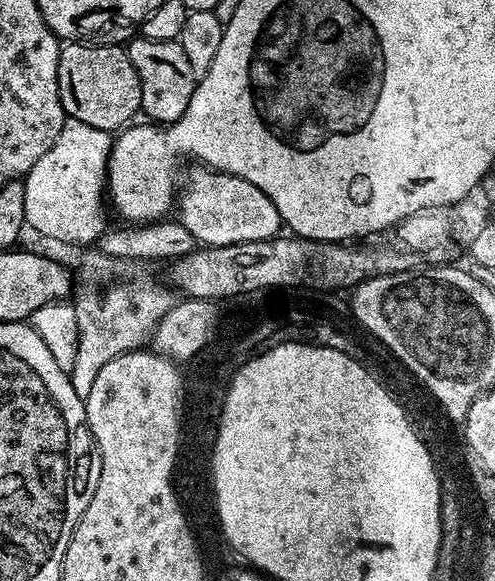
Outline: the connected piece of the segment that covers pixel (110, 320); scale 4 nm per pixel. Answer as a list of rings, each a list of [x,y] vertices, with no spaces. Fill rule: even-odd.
[[[129,276],[110,288],[93,288],[75,300],[75,318],[79,322],[79,350],[75,354],[75,366],[69,371],[69,381],[81,400],[85,401],[91,394],[91,386],[95,383],[99,370],[103,370],[103,366],[107,366],[111,358],[140,349],[144,345],[141,343],[150,339],[163,314],[173,308],[174,293],[162,284],[149,276]]]

